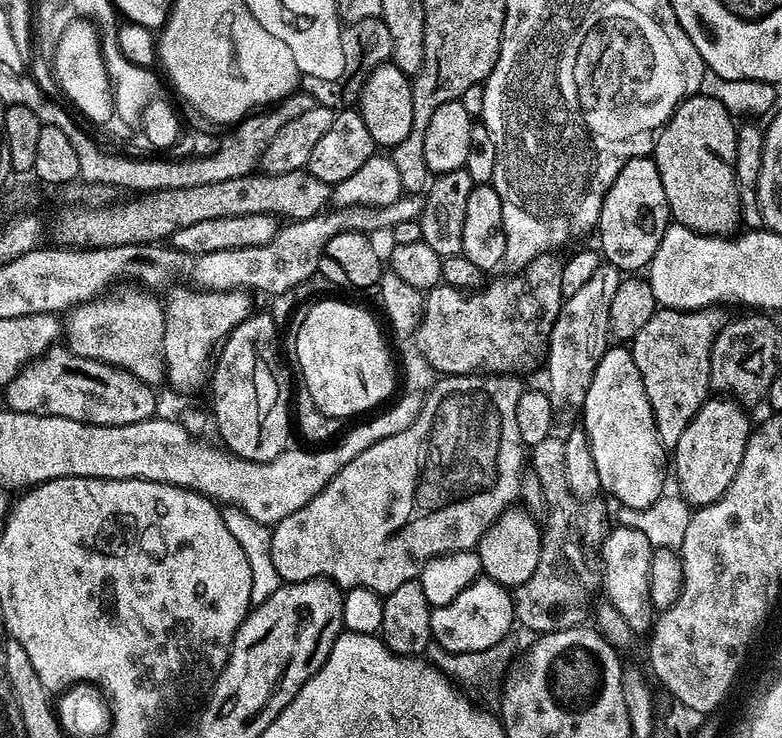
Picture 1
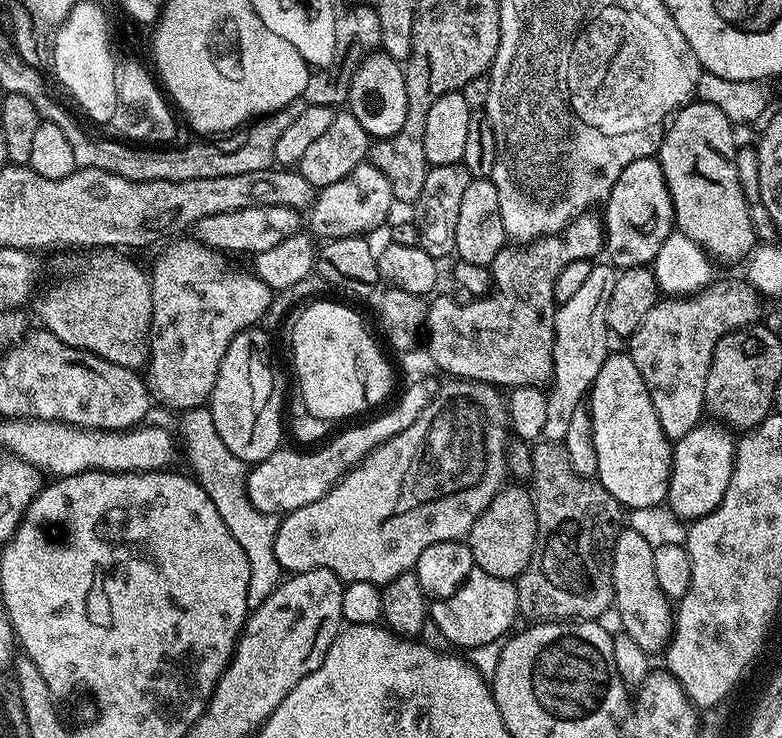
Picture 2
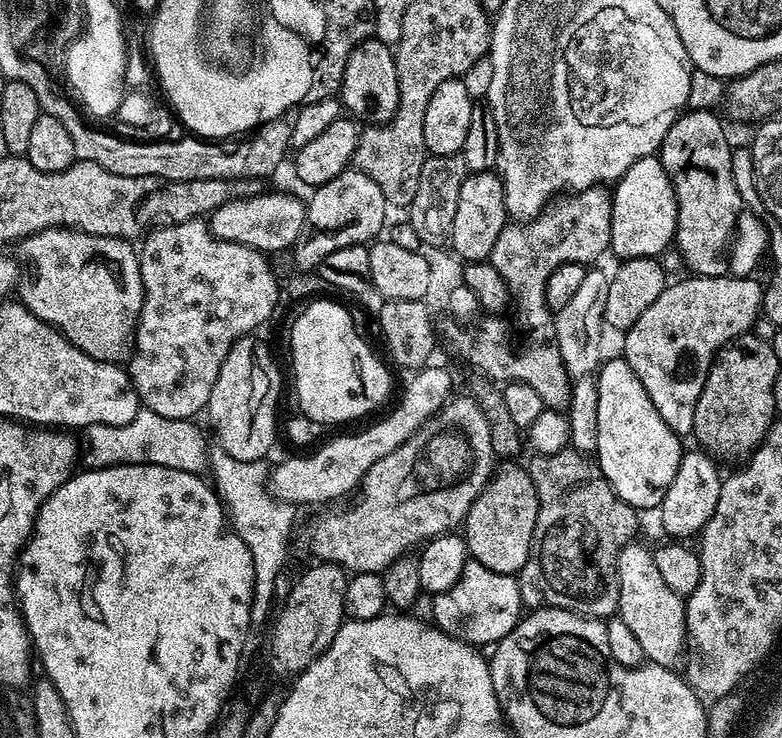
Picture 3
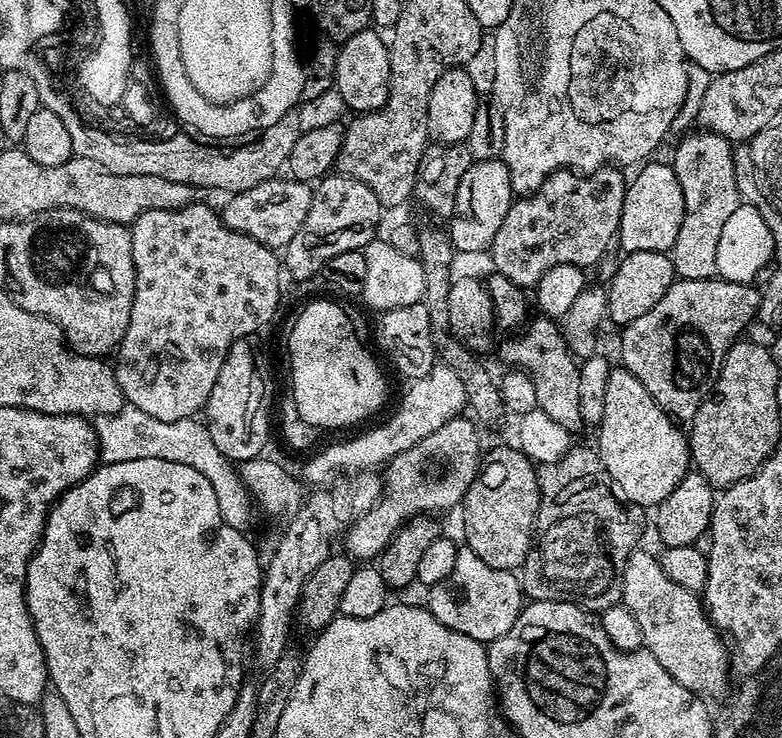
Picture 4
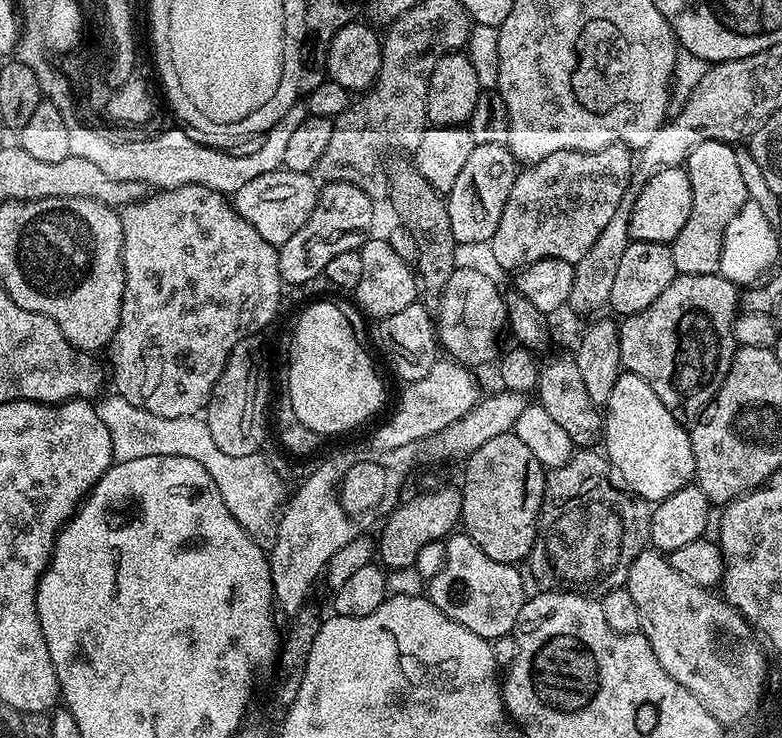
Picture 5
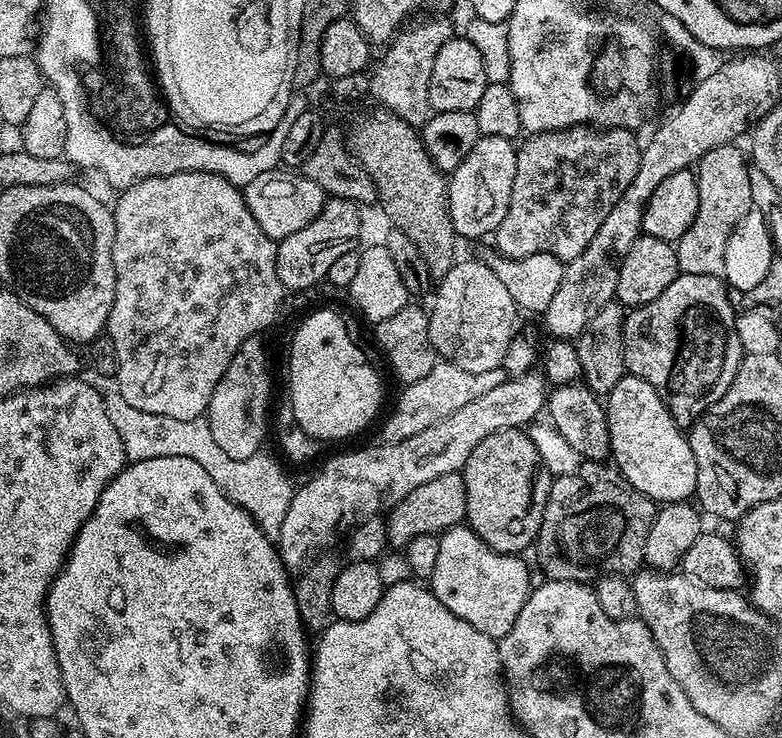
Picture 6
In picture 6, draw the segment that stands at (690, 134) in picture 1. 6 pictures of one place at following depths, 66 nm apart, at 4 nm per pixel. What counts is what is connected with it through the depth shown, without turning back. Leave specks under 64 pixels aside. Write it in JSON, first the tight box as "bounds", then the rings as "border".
{"bounds":[675,143,754,277],"border":[[[735,143],[718,146],[707,152],[695,165],[694,171],[698,182],[698,214],[696,220],[690,222],[690,230],[686,230],[686,234],[682,234],[682,238],[675,245],[676,257],[680,260],[680,270],[683,274],[723,277],[726,270],[726,244],[731,232],[742,222],[747,212],[754,208],[748,173],[750,164],[746,159],[745,149],[743,152],[742,149],[736,147]]]}

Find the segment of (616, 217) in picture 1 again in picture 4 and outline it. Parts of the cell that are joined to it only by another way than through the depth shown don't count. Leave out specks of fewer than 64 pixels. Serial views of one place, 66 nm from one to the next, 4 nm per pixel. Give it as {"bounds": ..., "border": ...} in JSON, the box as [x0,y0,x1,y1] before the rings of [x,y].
{"bounds":[618,163,684,253],"border":[[[645,163],[639,169],[641,172],[627,181],[624,189],[618,244],[624,247],[625,253],[638,250],[671,253],[674,238],[678,238],[678,230],[682,230],[684,199],[680,180],[674,174],[671,163],[652,163]]]}

